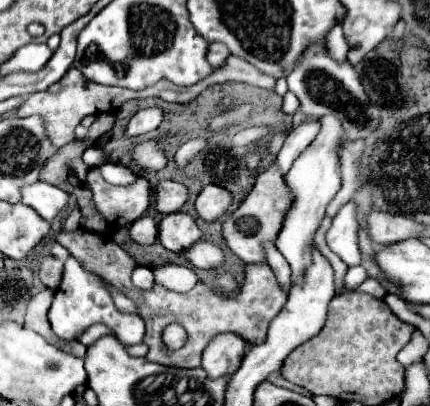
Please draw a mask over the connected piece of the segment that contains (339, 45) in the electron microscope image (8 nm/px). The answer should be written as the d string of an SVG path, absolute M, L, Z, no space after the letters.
M342 24L332 26L332 30L326 36L326 44L332 50L332 54L336 54L336 58L346 58L348 46L346 46L346 40L342 36Z

